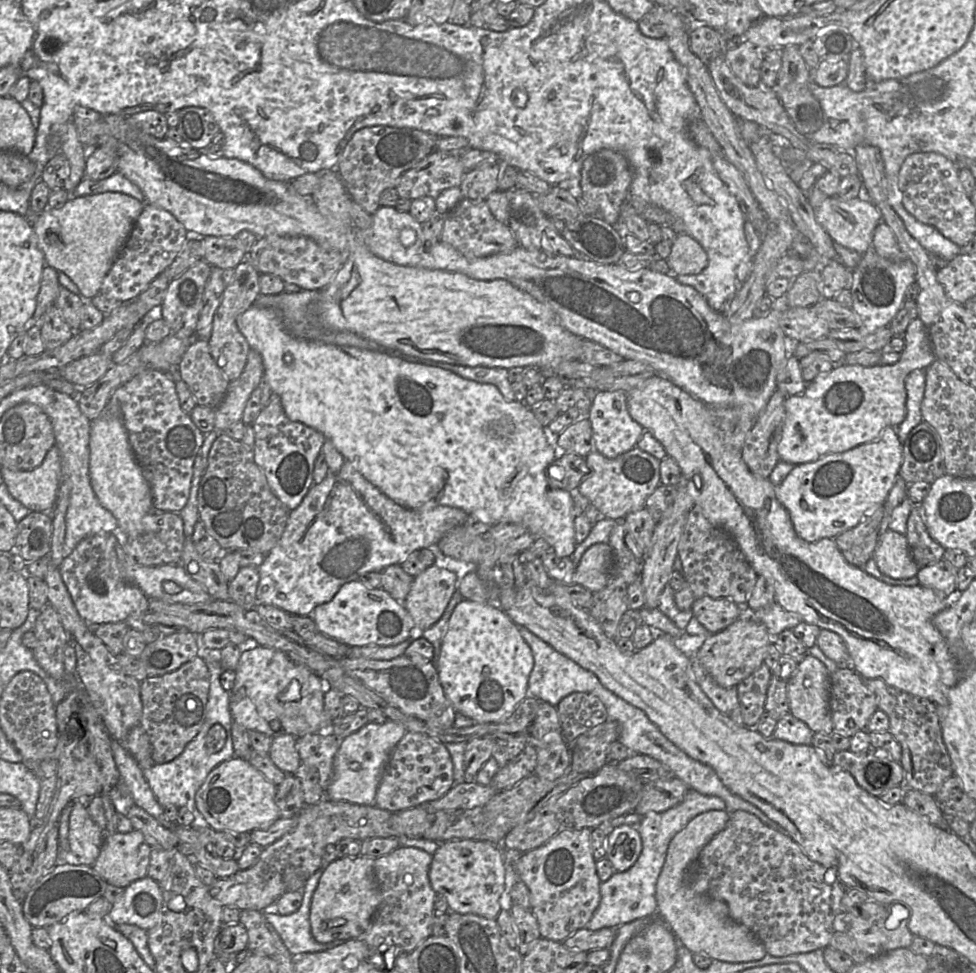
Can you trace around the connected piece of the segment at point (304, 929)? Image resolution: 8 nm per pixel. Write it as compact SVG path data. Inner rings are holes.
M321 867L307 880L301 890L303 899L297 911L288 915L279 914L273 908L264 911L266 919L275 928L293 956L328 950L345 942L337 940L330 943L319 943L311 933L310 906L323 871L324 868Z

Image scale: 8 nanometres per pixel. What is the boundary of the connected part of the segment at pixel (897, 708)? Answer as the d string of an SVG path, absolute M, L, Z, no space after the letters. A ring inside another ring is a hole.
M863 678L863 682L875 694L878 709L888 715L888 732L901 746L900 765L904 770L905 788L935 795L943 782L954 774L942 736L940 707L926 698L891 687L881 679Z

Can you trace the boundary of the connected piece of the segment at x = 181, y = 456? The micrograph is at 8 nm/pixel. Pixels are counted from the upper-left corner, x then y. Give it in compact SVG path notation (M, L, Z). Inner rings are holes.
M145 369L117 388L111 398L119 402L130 446L151 488L154 511L180 512L189 498L194 462L205 435L182 410L176 381L165 372Z

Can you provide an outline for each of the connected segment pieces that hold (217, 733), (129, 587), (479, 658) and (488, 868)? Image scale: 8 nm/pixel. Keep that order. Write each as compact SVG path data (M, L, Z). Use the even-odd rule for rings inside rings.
M201 652L209 670L209 694L206 705L206 717L198 734L186 745L183 752L170 762L154 764L143 769L143 776L148 782L158 803L165 807L174 805L186 807L196 813L195 795L204 783L208 774L219 764L235 756L232 740L232 715L229 708L230 695L220 684L223 668L218 653Z
M100 533L81 540L59 566L79 615L91 627L105 623L124 622L132 613L148 610L147 596L120 572L116 546L120 533Z
M468 599L461 600L453 609L453 612L447 622L447 628L442 638L439 658L436 667L439 682L443 688L444 694L451 702L456 712L459 712L475 721L475 723L499 722L508 717L516 706L528 695L527 683L529 675L533 669L534 658L532 651L518 631L517 625L500 608L490 603L479 603Z
M453 839L439 844L429 868L433 890L446 898L452 912L495 919L502 909L500 898L505 890L507 872L499 844L470 839Z

